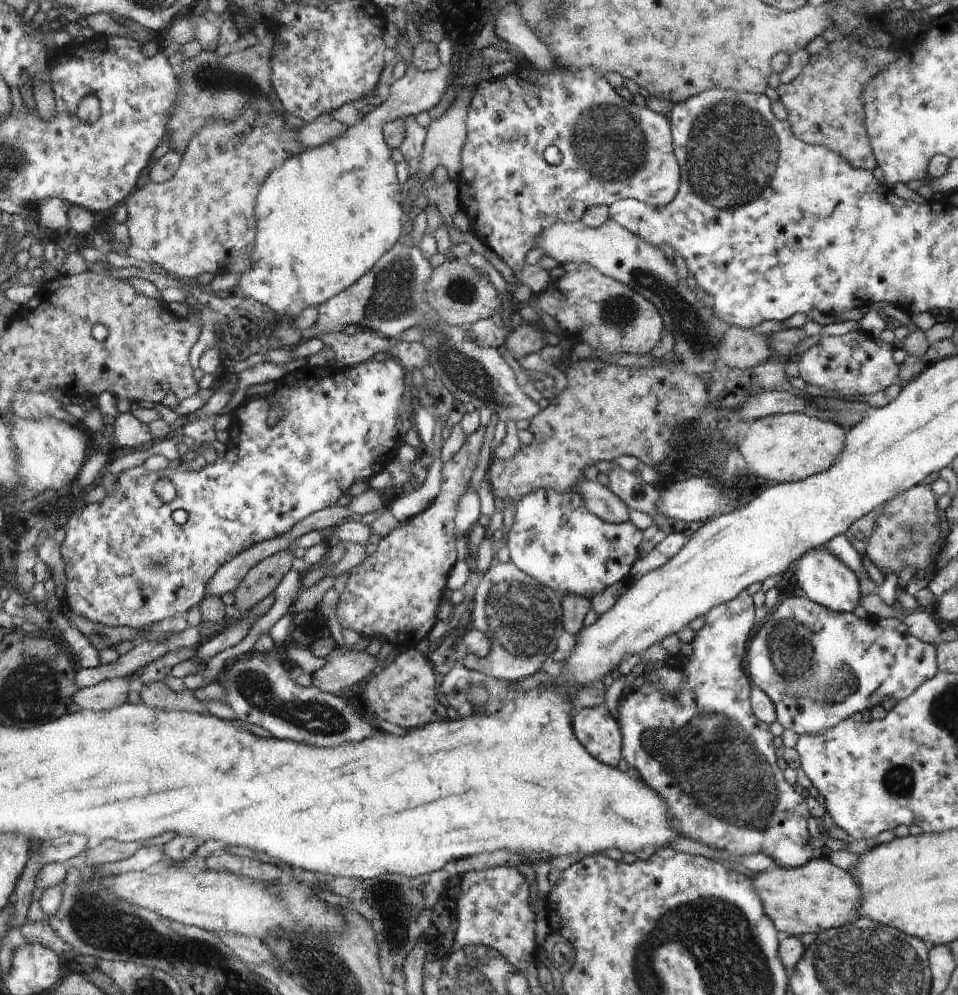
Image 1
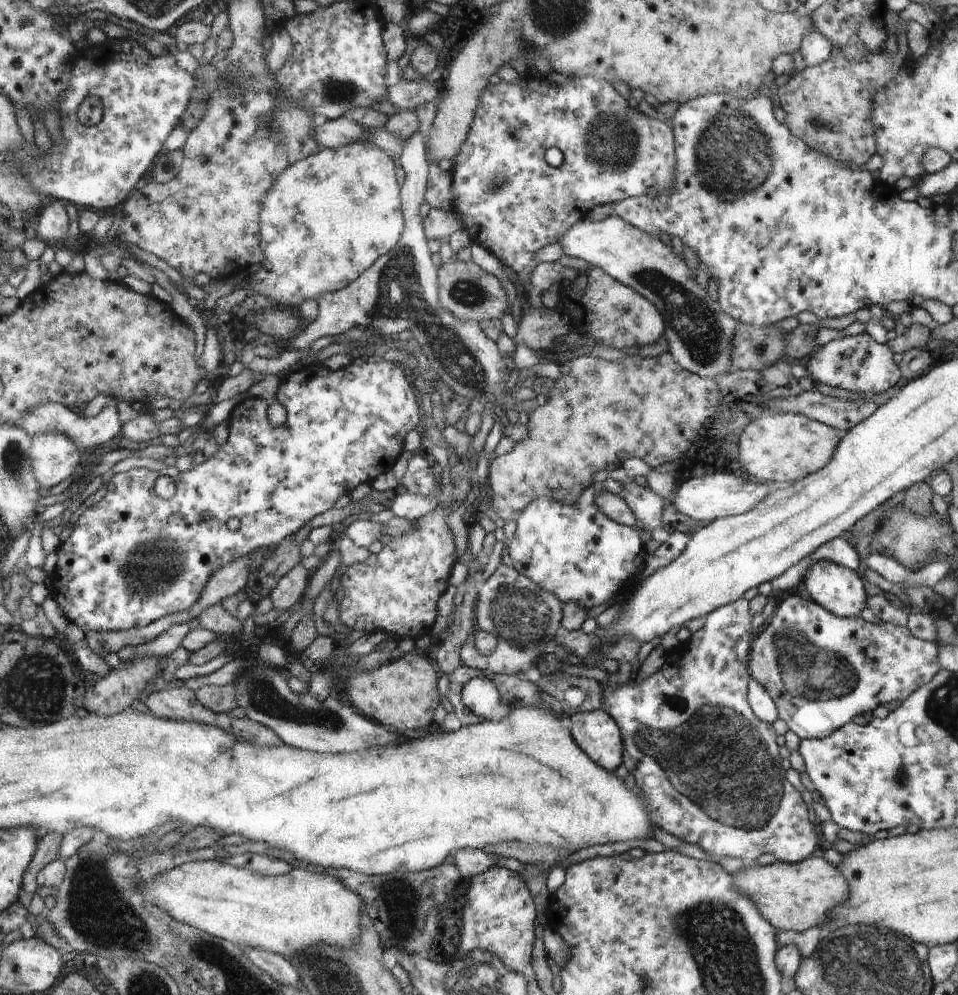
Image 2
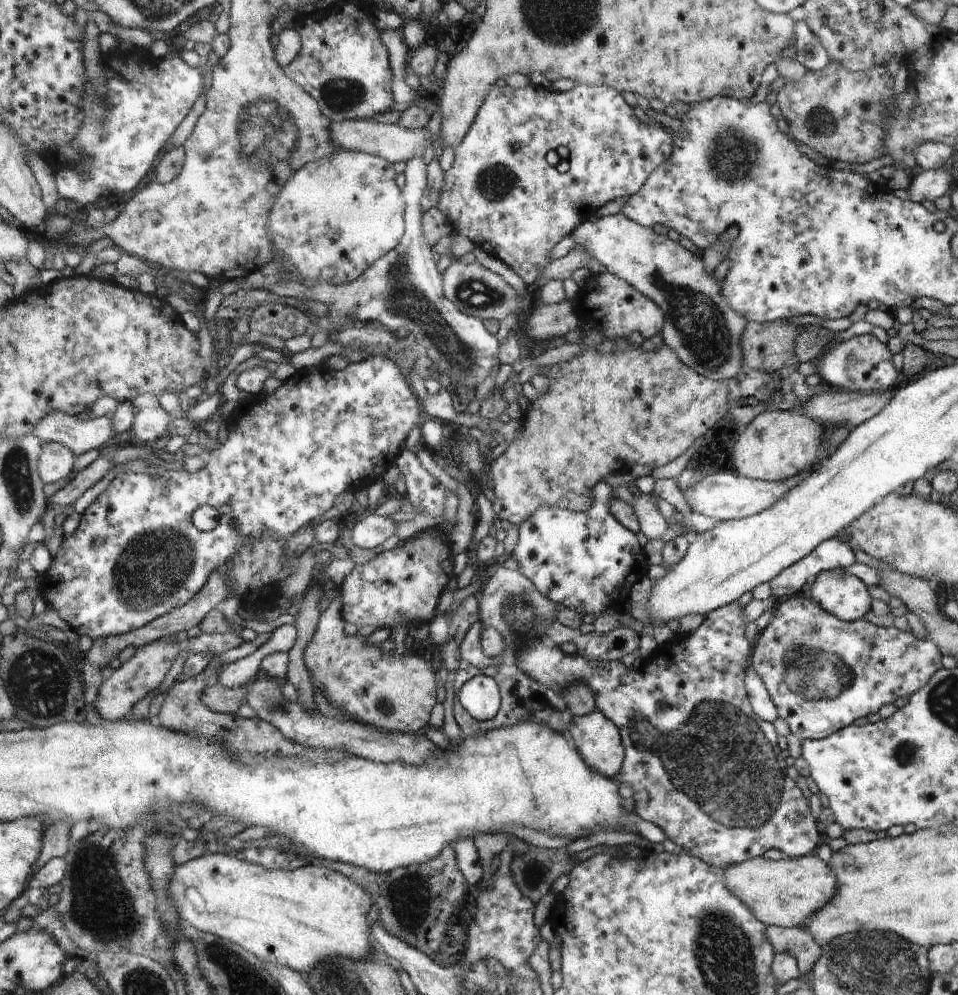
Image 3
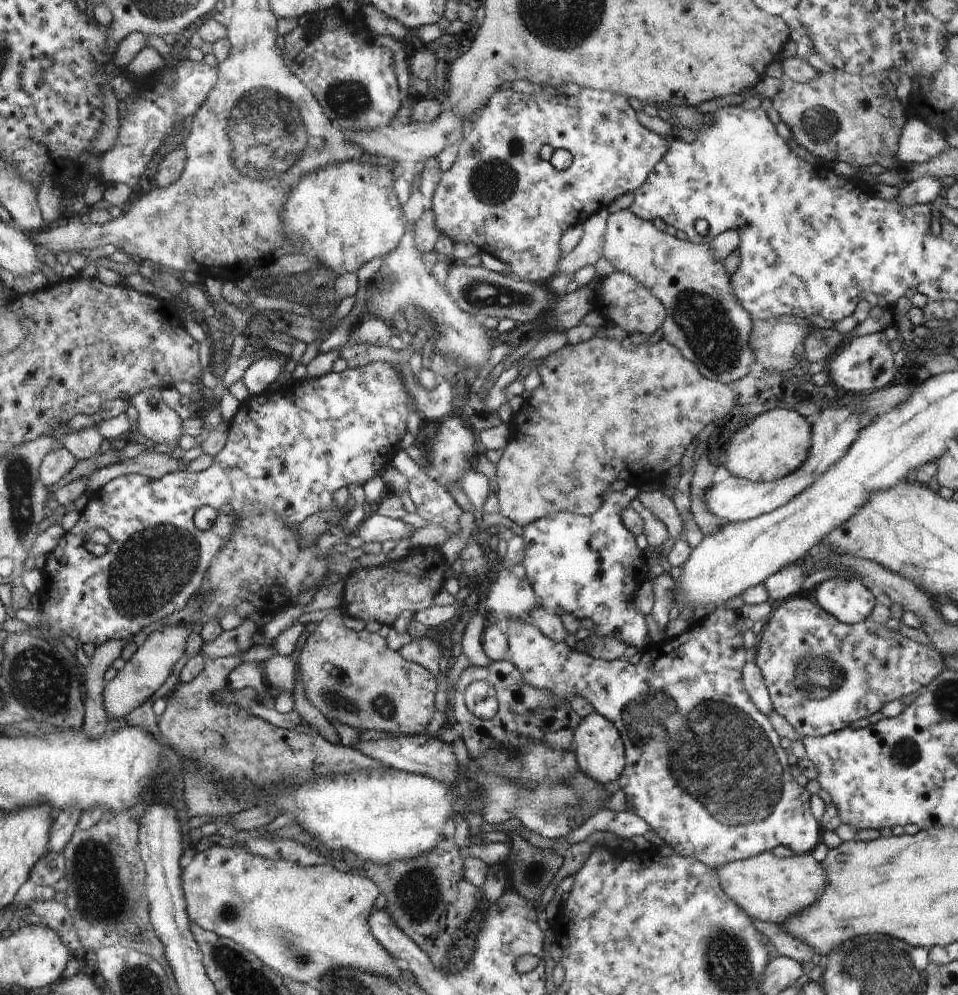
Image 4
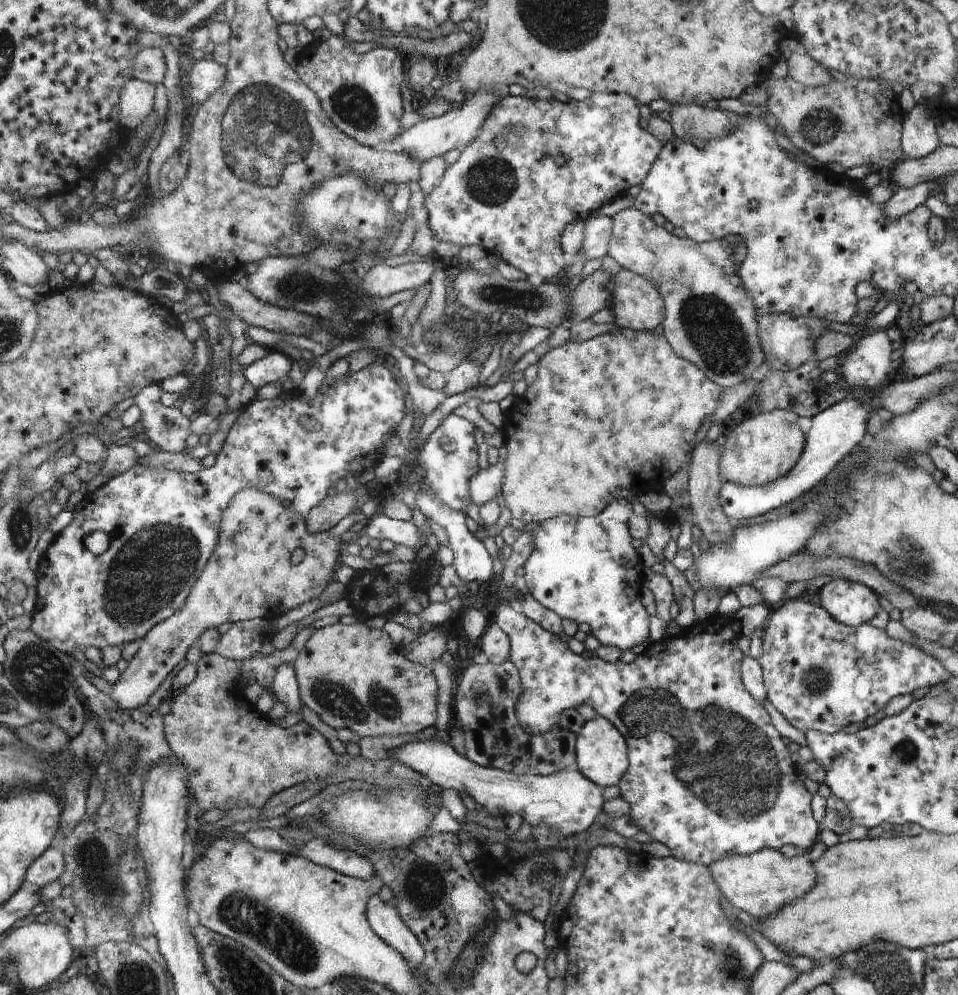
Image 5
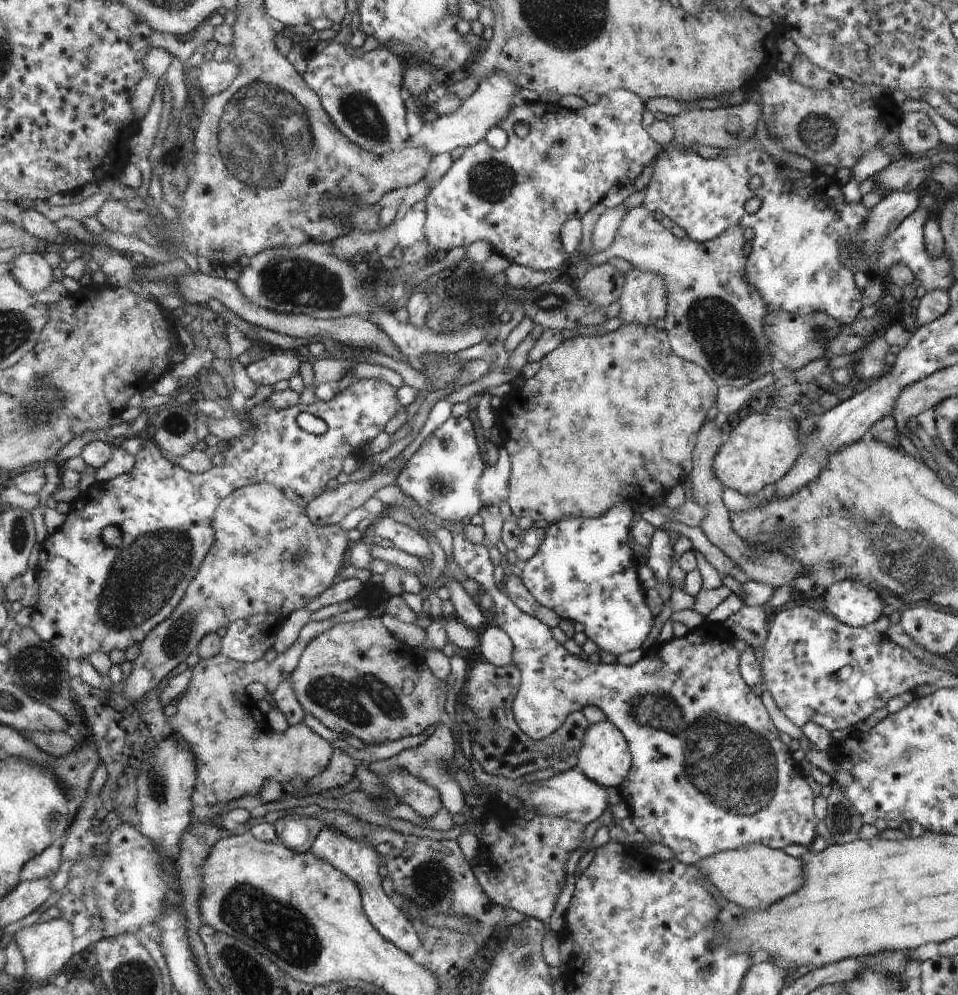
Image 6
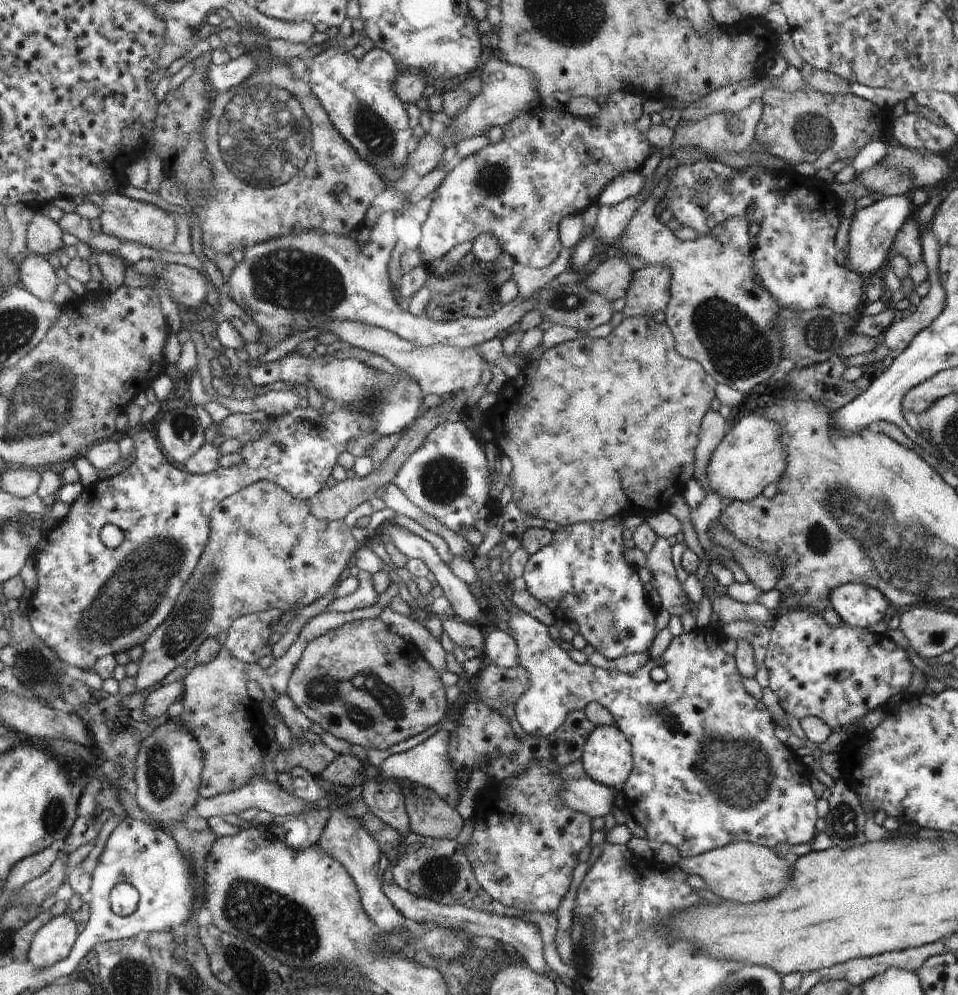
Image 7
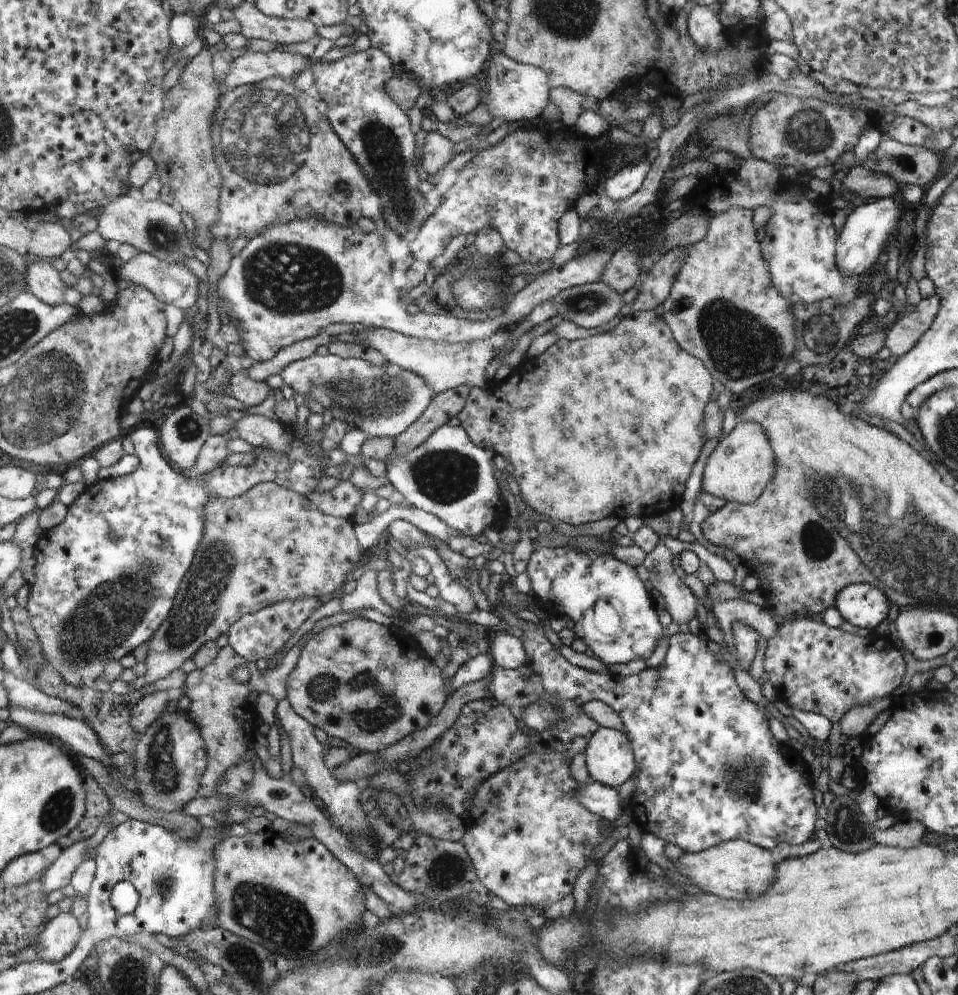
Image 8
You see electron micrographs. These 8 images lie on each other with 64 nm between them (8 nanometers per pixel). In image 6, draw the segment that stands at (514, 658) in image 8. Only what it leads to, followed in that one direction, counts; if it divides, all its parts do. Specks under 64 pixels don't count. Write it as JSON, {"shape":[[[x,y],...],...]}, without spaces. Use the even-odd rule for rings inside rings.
{"shape":[[[498,626],[490,627],[481,634],[481,643],[476,656],[494,666],[503,667],[512,664],[514,652],[515,646],[511,638]]]}

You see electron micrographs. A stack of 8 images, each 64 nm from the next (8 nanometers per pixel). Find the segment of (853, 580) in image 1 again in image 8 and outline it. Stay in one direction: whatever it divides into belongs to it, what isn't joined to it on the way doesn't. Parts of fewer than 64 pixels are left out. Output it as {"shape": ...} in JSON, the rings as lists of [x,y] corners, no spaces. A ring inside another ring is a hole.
{"shape":[[[856,583],[846,586],[838,594],[835,608],[844,621],[853,624],[860,631],[867,631],[884,622],[890,610],[890,602],[879,588],[868,583]]]}

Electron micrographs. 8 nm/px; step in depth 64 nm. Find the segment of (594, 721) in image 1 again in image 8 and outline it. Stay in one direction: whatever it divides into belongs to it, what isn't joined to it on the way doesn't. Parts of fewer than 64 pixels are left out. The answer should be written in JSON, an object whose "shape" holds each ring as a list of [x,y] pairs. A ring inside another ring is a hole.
{"shape":[[[600,727],[585,748],[586,770],[597,782],[618,790],[635,774],[634,748],[626,733]]]}

